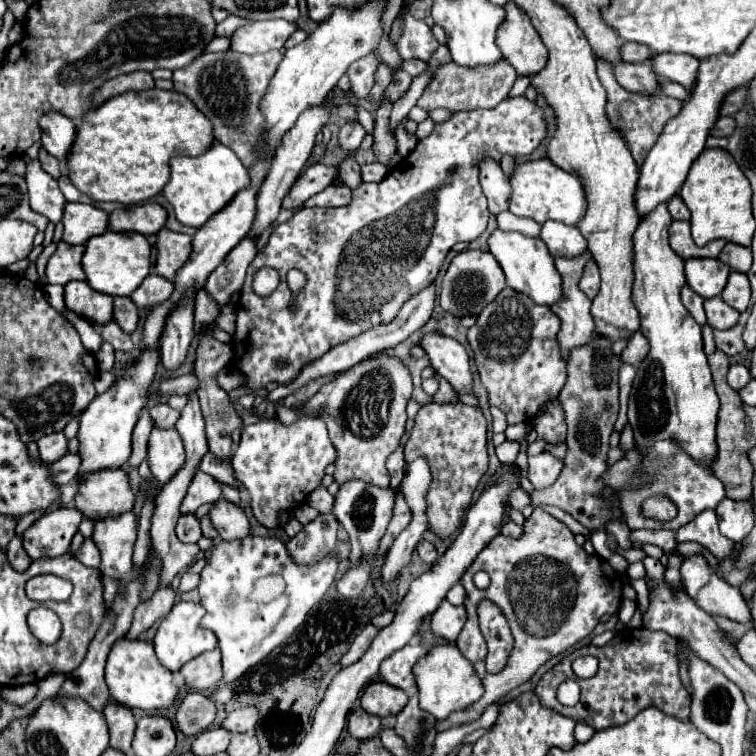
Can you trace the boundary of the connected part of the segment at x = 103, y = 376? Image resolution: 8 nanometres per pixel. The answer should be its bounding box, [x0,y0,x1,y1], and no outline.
[94,373,116,393]

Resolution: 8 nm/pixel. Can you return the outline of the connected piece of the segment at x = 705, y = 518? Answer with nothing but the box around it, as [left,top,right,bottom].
[676,511,736,559]

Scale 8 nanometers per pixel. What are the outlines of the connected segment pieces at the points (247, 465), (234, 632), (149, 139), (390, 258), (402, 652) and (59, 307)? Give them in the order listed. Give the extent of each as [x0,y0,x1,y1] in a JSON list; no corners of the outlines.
[[232,415,336,527],[198,537,338,683],[68,89,216,205],[232,95,548,389],[380,645,426,693],[44,284,67,313]]

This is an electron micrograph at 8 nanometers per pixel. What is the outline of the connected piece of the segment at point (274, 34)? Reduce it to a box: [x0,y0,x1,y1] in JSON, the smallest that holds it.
[232,19,298,55]

